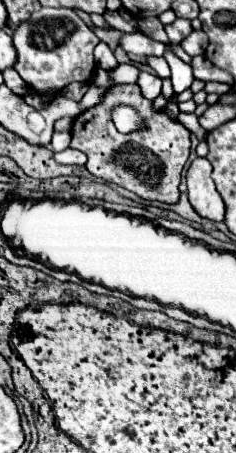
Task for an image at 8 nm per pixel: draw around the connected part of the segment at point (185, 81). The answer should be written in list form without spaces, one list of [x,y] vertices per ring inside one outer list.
[[[166,46],[166,52],[164,52],[164,58],[168,60],[170,64],[170,70],[172,70],[172,86],[174,86],[174,92],[182,92],[186,88],[190,88],[194,76],[192,76],[192,66],[182,62],[174,52],[172,52],[172,46]]]

